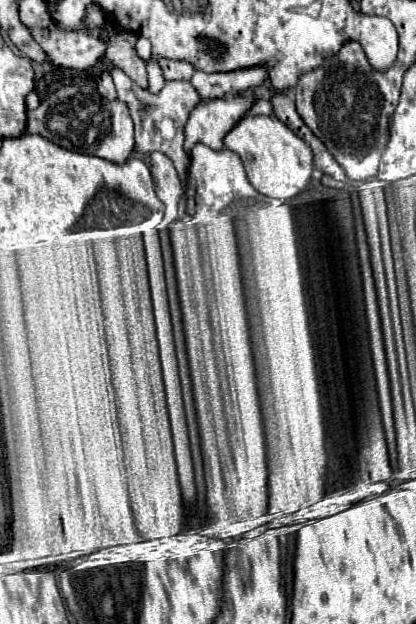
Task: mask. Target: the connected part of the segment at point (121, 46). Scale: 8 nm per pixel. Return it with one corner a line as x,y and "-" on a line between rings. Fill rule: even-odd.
116,36
108,48
106,48
106,58
118,66
120,70
124,70
140,88
148,88
148,78
146,78
146,66
144,60
136,54
136,40
138,36

